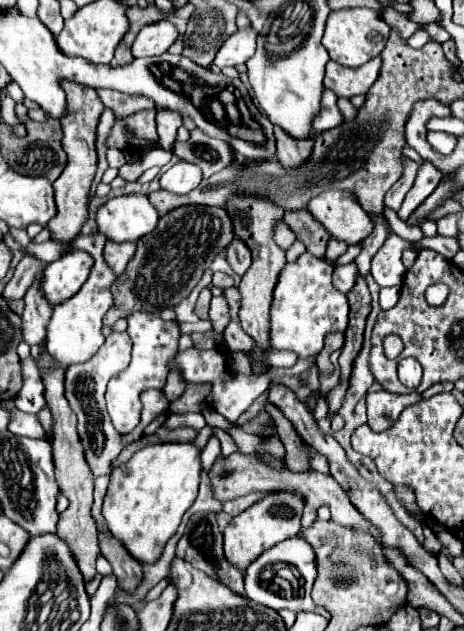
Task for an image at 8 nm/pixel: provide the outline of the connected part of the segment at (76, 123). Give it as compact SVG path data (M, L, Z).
M63 81L63 89L67 93L67 117L63 117L63 149L69 155L69 163L63 171L63 177L59 177L55 187L55 203L57 203L57 215L47 223L51 237L59 241L71 241L81 225L87 221L87 205L89 205L89 187L95 177L95 165L97 165L97 153L95 153L95 127L99 121L99 115L103 111L103 103L99 101L99 95L95 89L85 85L75 85L75 81Z

